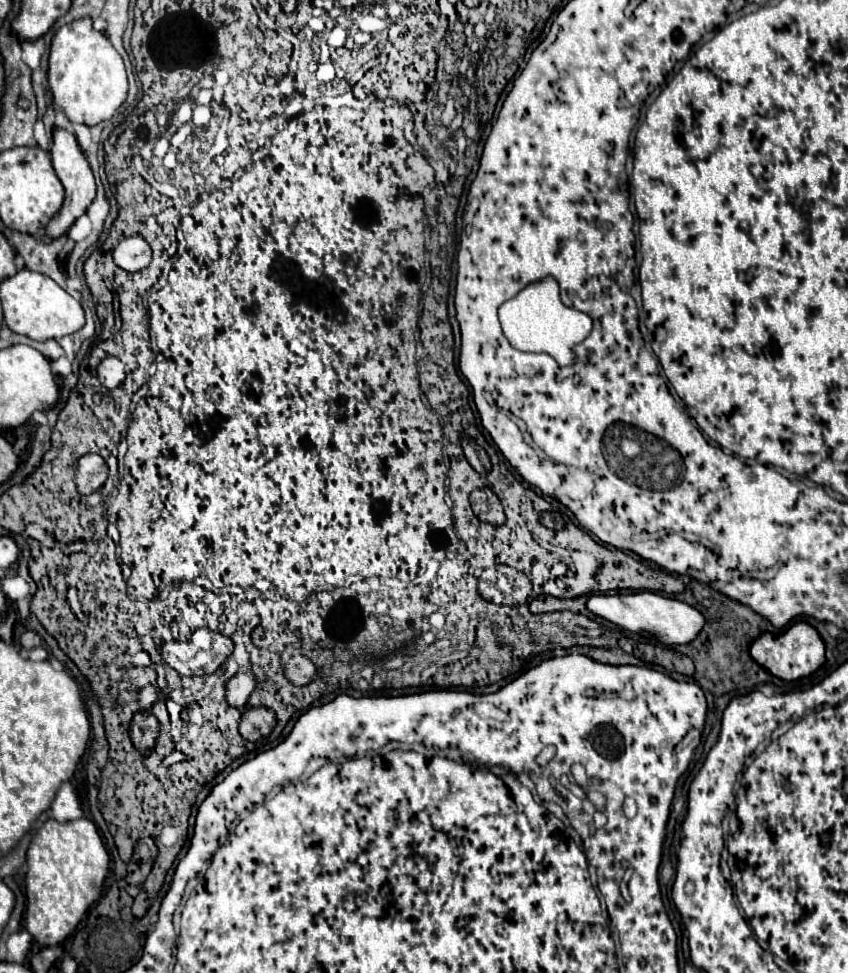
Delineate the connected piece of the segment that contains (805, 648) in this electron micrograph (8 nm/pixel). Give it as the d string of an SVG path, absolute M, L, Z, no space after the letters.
M794 622L786 632L782 634L762 634L756 638L756 642L750 648L752 658L766 668L770 674L782 678L782 680L798 680L802 676L808 676L816 672L824 664L824 642L820 634L806 622Z

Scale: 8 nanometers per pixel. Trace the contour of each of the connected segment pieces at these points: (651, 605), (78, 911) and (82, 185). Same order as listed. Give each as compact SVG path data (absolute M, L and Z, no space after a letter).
M634 592L634 594L596 594L588 598L588 610L596 616L606 618L608 622L630 630L630 632L650 632L664 644L688 644L692 642L702 626L704 616L688 606L686 602L680 602L676 598L668 598L656 592Z
M78 818L62 824L56 820L44 822L28 846L26 860L26 930L40 946L56 946L78 926L90 904L100 898L110 856L92 820Z
M56 128L54 130L54 144L52 144L50 156L52 156L52 164L54 164L56 176L62 182L64 190L66 190L66 198L64 198L64 204L62 204L60 212L48 222L46 232L42 236L44 242L52 242L52 238L64 236L70 230L70 226L76 222L76 218L80 218L86 212L86 208L92 204L92 200L96 198L96 184L94 184L92 170L90 170L88 160L84 156L84 152L80 150L80 146L78 146L78 142L76 142L72 132L68 132L64 128Z

